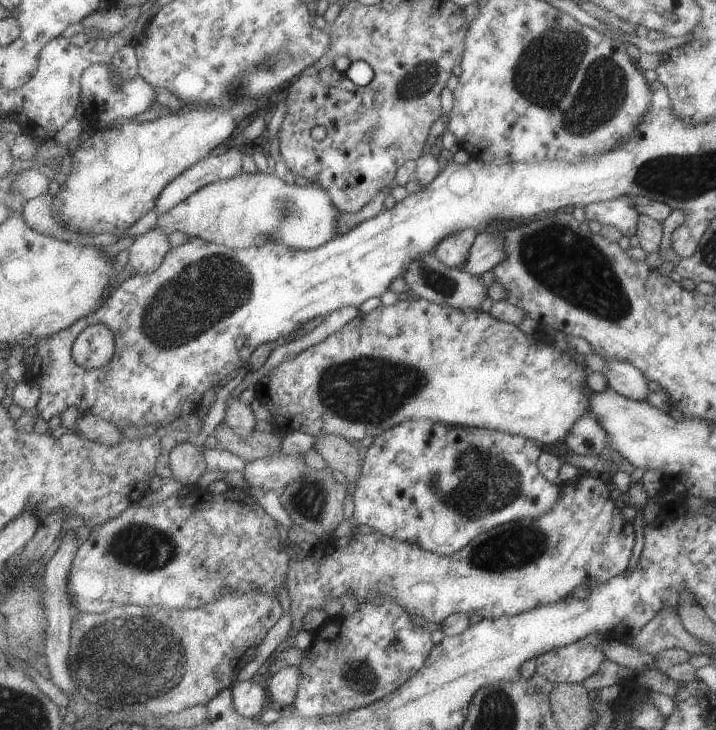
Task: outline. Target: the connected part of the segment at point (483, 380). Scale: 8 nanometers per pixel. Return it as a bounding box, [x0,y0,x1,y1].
[256,299,592,445]

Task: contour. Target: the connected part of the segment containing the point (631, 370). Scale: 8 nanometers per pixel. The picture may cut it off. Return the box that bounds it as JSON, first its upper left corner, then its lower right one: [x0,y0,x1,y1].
[603,360,650,401]

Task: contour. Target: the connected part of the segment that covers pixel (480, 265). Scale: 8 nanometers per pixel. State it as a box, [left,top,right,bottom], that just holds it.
[464,232,507,276]

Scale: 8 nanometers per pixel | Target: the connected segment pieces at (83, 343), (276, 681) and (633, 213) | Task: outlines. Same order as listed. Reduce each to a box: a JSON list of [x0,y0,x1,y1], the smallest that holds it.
[[73,323,116,369],[269,665,303,708],[584,196,639,237]]

